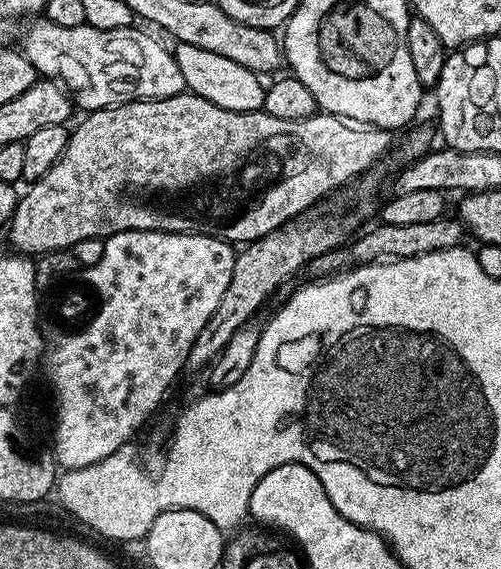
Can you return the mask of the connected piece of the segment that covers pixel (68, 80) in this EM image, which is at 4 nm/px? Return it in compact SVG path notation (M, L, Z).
M45 16L31 22L34 23L31 24L26 39L20 43L22 53L38 69L39 75L61 83L72 95L75 107L82 109L83 106L83 111L103 110L109 106L122 106L126 102L171 98L187 89L175 55L170 50L166 51L152 35L138 30L139 28L92 28L88 25L60 28L60 24L52 24Z

